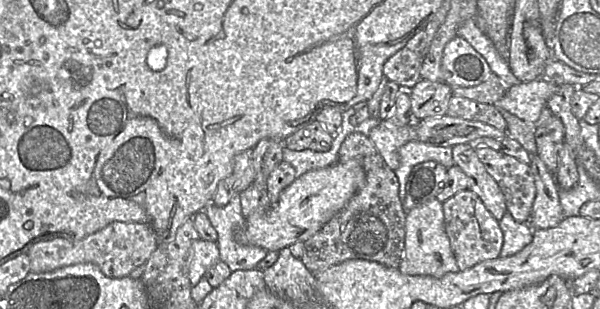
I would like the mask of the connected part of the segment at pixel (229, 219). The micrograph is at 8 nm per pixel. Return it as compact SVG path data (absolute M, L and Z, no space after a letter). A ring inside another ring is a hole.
M239 196L223 207L210 203L203 212L218 233L219 260L226 263L232 272L256 268L269 252L247 243L246 217L242 213Z

